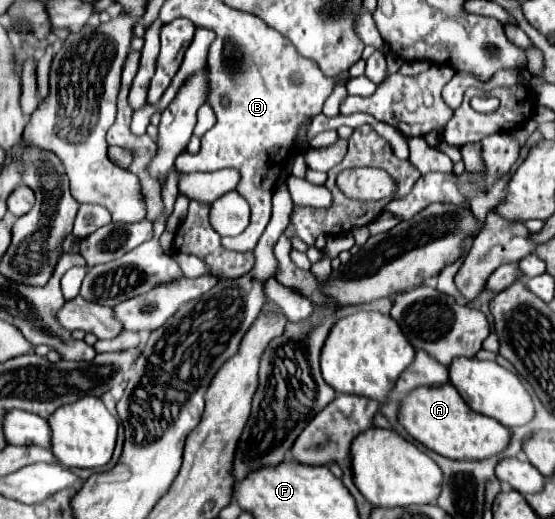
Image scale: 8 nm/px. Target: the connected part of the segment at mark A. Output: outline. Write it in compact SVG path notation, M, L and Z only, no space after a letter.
M443 384L441 388L417 388L409 392L403 400L399 422L411 438L451 460L485 460L501 454L511 442L511 432L503 424L471 410L451 384Z

